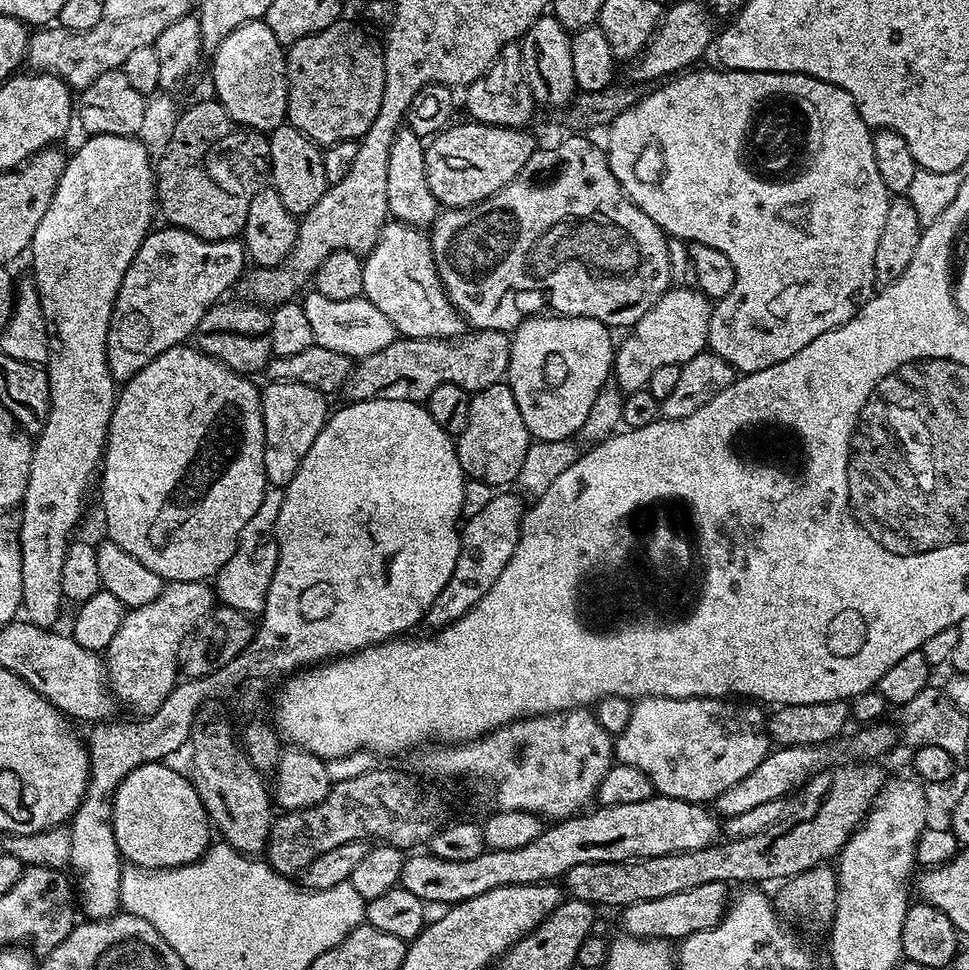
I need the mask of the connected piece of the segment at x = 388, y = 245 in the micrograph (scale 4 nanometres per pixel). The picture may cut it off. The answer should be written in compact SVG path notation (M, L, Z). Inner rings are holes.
M389 219L378 234L378 242L363 257L362 270L363 297L369 300L396 327L401 337L426 338L427 340L454 340L466 332L466 321L460 312L452 305L446 290L440 281L440 275L434 262L432 241L429 233L422 228L403 224L400 220Z

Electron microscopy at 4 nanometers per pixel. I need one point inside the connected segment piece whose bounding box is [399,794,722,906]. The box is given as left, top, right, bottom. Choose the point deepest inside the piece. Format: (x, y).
(613, 832)

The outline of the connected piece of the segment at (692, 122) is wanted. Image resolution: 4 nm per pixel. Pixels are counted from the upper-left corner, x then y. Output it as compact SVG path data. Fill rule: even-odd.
M708 68L705 72L694 72L696 70L688 70L683 74L677 75L675 78L669 79L667 82L661 83L656 88L649 91L638 101L634 106L630 106L630 110L626 110L622 114L618 114L618 118L613 120L608 132L608 144L606 143L606 151L608 154L608 165L614 174L614 178L618 178L618 182L622 186L622 190L632 200L633 204L638 206L638 210L642 210L642 214L646 214L650 218L654 218L654 222L662 229L669 237L684 240L683 242L691 242L694 244L705 244L706 246L714 246L714 250L722 250L722 254L726 254L726 258L730 258L730 266L734 266L734 290L730 290L730 294L726 298L715 301L712 317L710 318L710 330L708 331L708 348L714 354L718 354L718 358L722 358L726 362L730 362L730 366L736 369L737 373L743 374L746 372L757 372L758 370L766 370L766 366L774 366L774 362L782 362L786 358L794 358L794 354L798 354L798 350L802 350L802 346L810 346L810 342L814 342L814 338L818 338L818 334L826 334L830 330L834 330L840 324L845 324L851 316L856 315L856 311L863 306L868 300L871 300L874 295L874 289L877 287L876 275L874 274L874 254L878 251L878 237L882 235L882 226L886 226L886 210L890 193L886 190L886 186L882 186L882 178L878 175L878 162L874 162L874 135L873 129L869 128L863 118L858 114L856 103L852 100L845 99L844 103L844 120L839 112L840 99L842 93L838 86L834 86L825 80L819 80L813 76L806 74L798 74L797 72L734 72L731 70L719 70ZM779 121L779 125L785 128L788 160L785 161L780 168L770 168L764 164L764 156L761 156L760 143L760 128L764 127L764 123ZM812 132L820 132L820 136L824 136L824 148L820 148L820 156L816 156L816 160L812 160L812 156L808 156L808 140L812 140Z

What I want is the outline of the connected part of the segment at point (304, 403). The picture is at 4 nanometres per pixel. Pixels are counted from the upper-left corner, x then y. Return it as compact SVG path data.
M273 380L265 385L260 393L260 401L264 423L266 478L269 485L283 486L290 482L290 478L294 478L294 474L298 474L302 458L306 458L310 446L314 446L314 438L318 438L322 426L328 421L329 397L314 390L314 386L302 386L298 382Z

